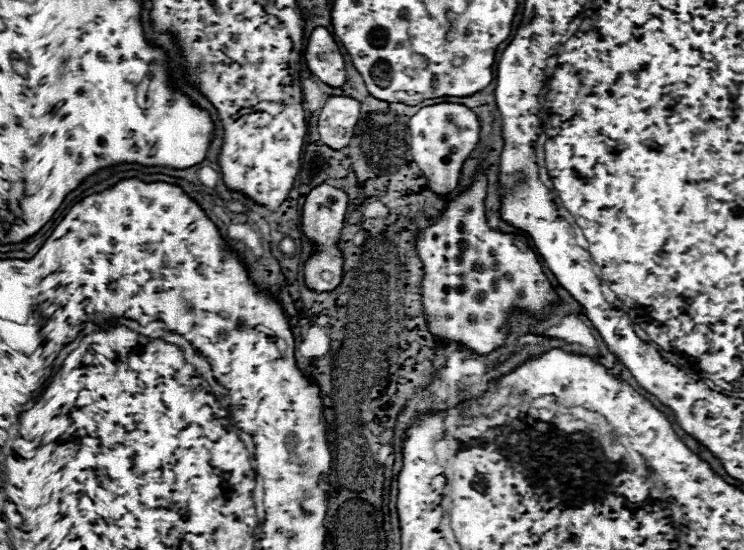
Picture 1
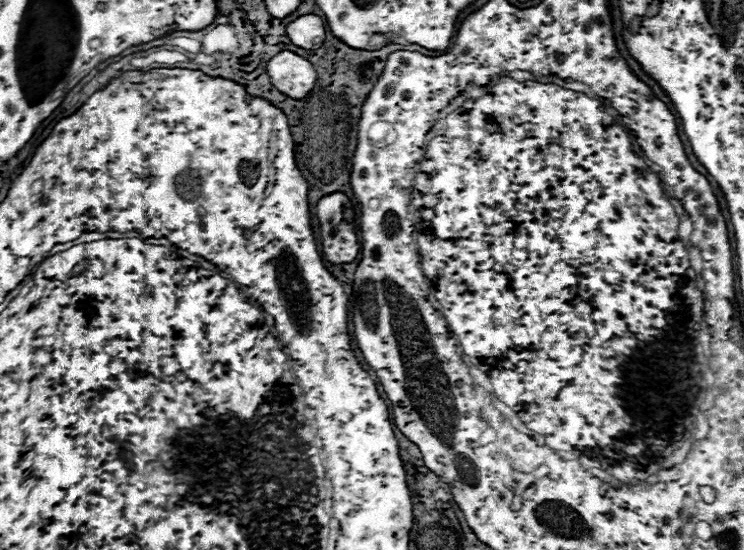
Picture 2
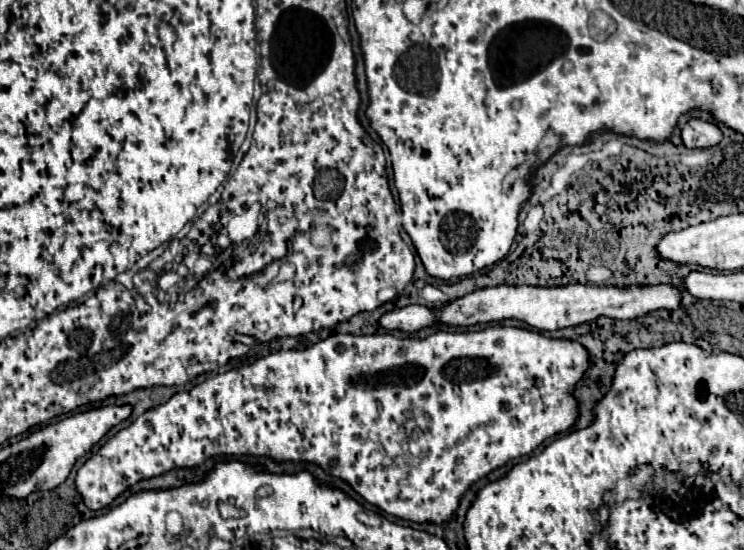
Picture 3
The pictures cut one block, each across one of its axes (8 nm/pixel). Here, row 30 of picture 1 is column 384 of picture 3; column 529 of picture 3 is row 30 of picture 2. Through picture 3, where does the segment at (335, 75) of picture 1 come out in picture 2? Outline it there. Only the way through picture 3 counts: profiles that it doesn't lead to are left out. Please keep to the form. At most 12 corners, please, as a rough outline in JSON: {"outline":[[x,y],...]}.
{"outline":[[304,14],[286,26],[294,46],[316,50],[324,22]]}

